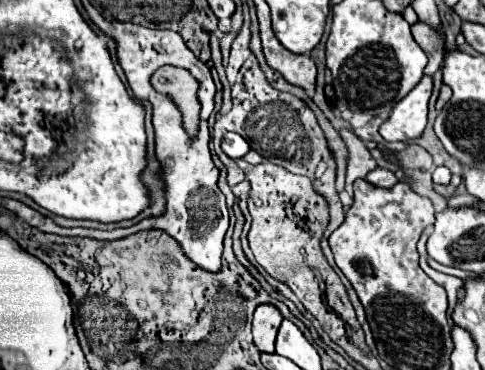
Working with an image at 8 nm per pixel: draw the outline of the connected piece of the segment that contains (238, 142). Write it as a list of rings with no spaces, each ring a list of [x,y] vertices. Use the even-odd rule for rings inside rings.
[[[226,133],[224,139],[222,139],[222,149],[228,157],[238,159],[238,157],[244,157],[250,151],[250,145],[238,133]]]

